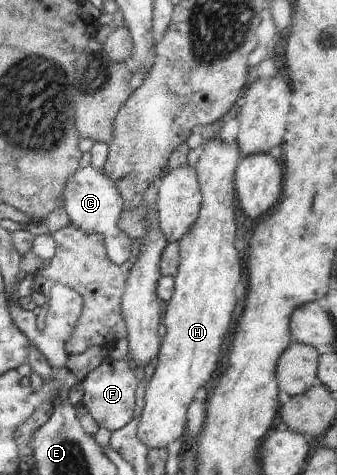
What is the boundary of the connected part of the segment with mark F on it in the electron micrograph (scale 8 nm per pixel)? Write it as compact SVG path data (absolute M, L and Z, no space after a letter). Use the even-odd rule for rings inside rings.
M106 356L81 382L84 390L82 404L101 427L111 432L121 429L132 420L134 404L136 404L136 388L142 376L139 370L132 372L128 368L128 361L129 358L113 360Z

